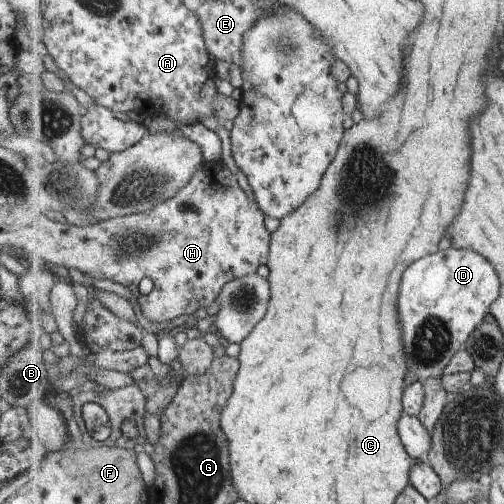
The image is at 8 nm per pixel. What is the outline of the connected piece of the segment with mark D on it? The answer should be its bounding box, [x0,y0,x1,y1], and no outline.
[399,246,501,381]

